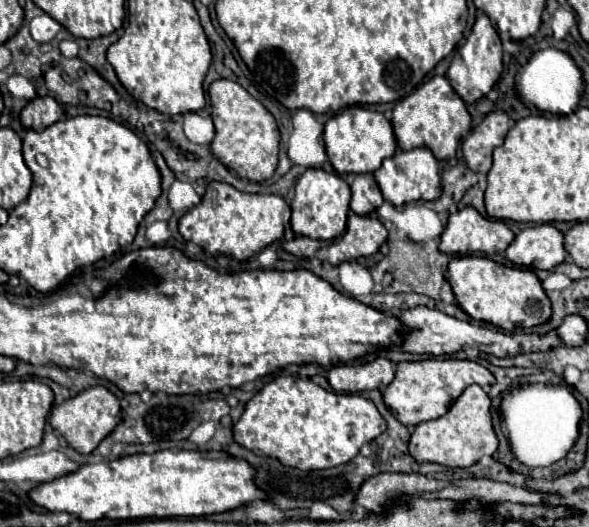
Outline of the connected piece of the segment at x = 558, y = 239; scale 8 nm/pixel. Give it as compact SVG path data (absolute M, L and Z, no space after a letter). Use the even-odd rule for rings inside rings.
M550 223L522 229L506 255L514 265L528 269L554 269L568 259L564 235Z

